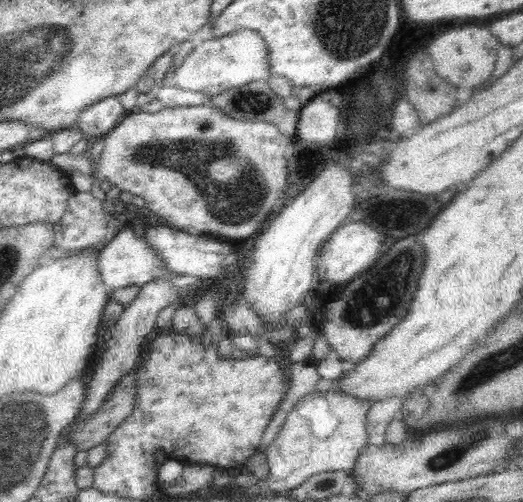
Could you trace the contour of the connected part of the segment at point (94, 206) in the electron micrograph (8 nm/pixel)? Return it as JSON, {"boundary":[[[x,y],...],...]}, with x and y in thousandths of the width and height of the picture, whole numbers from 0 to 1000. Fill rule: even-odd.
{"boundary":[[[130,371],[132,390],[128,416],[120,434],[113,438],[119,454],[117,494],[124,502],[143,506],[143,498],[159,498],[182,486],[193,486],[205,470],[205,424],[201,422],[195,400],[178,392],[174,382],[140,380],[140,371]]]}

